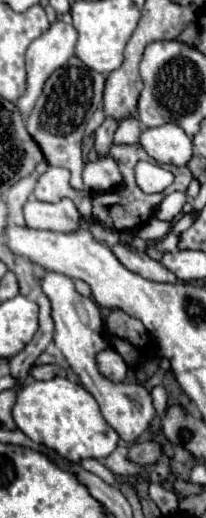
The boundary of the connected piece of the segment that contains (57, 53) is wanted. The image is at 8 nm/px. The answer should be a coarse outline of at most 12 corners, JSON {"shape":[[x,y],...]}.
{"shape":[[62,20],[26,50],[26,92],[30,116],[44,82],[74,54],[76,30]]}

